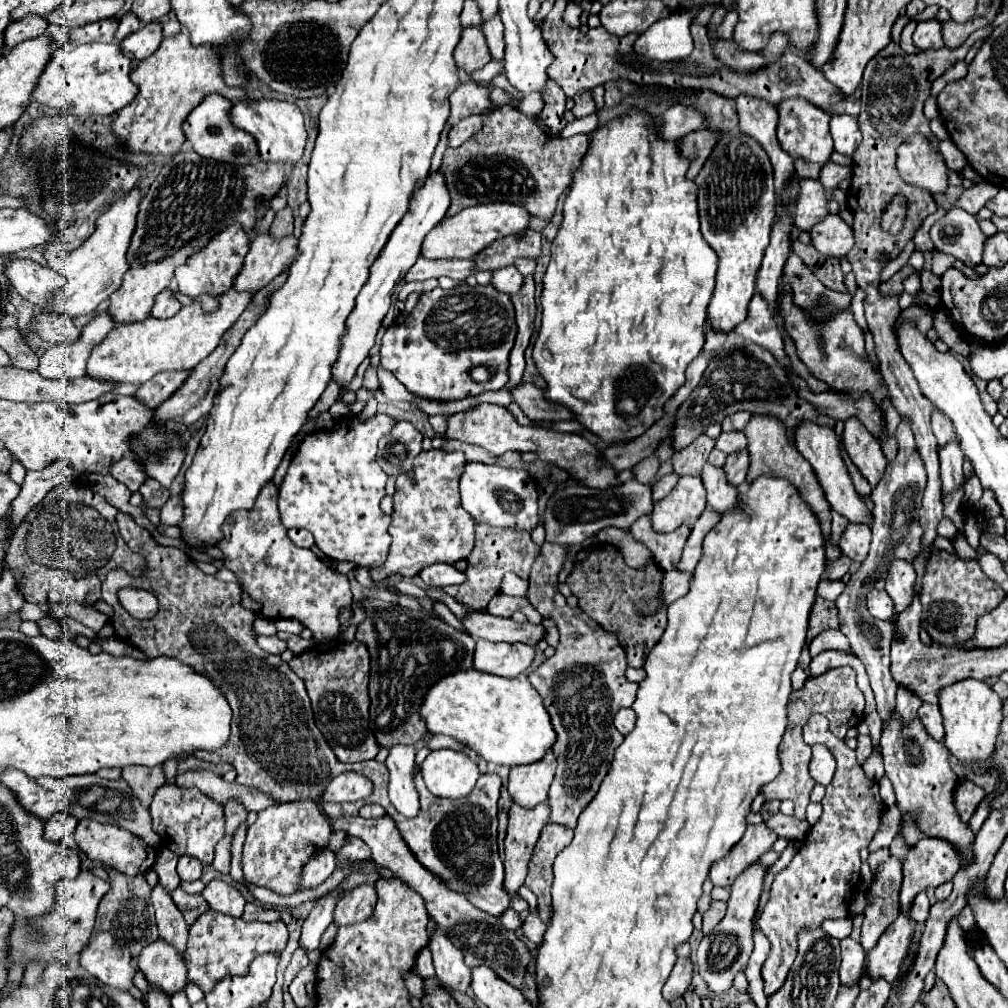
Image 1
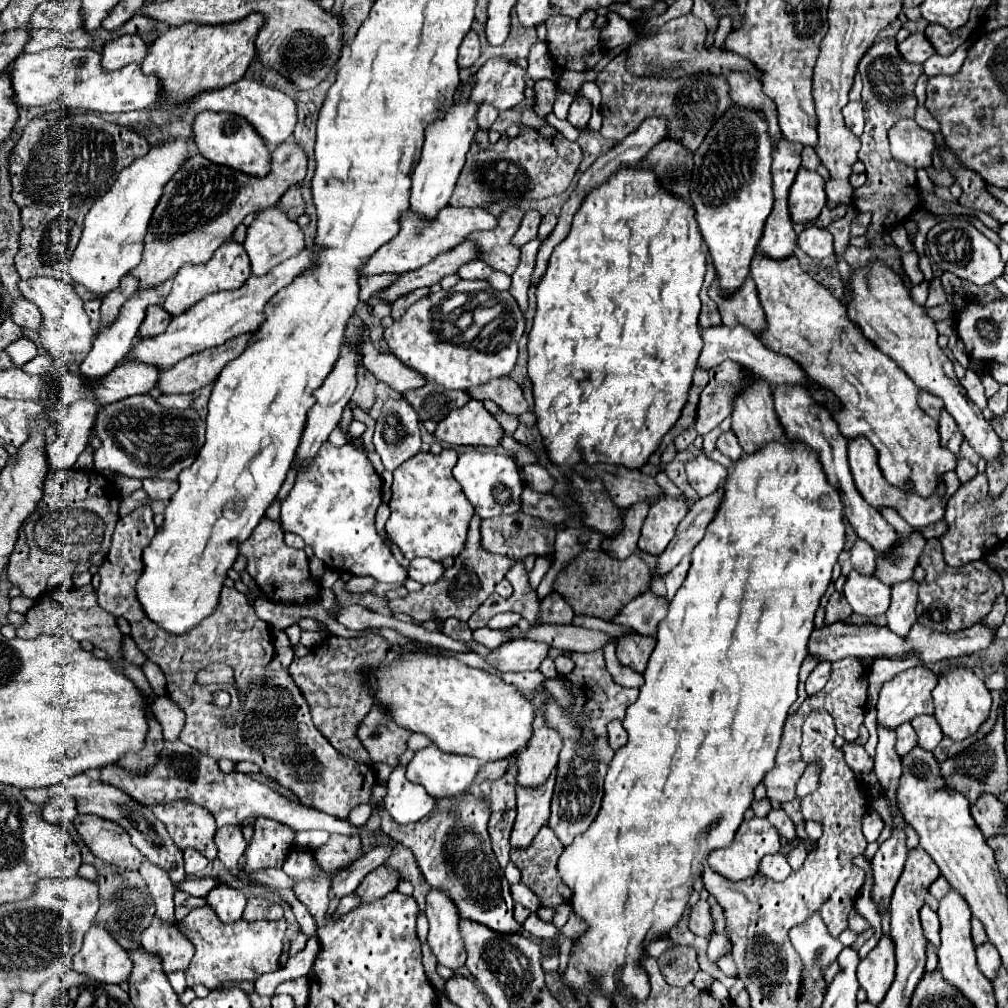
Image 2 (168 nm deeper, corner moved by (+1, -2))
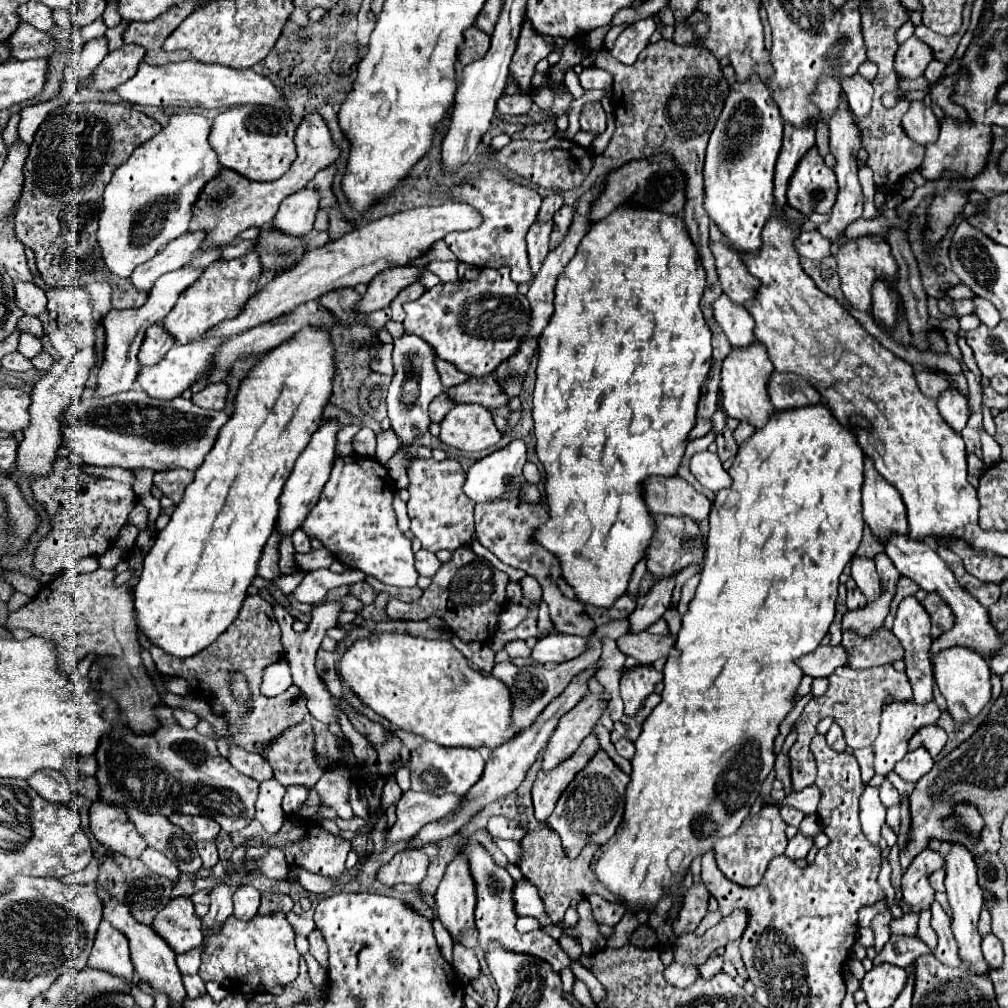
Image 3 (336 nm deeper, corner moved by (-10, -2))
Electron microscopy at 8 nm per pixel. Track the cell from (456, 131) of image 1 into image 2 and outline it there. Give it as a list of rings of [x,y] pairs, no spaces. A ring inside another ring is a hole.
[[[483,103],[483,105],[481,105],[481,109],[479,109],[479,113],[477,113],[477,123],[479,123],[479,129],[487,131],[487,129],[493,125],[493,121],[497,119],[497,115],[499,115],[499,111],[497,111],[493,105]]]

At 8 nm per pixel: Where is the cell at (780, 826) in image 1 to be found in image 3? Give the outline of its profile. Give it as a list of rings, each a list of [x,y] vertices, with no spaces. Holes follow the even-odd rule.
[[[782,805],[782,807],[780,807],[780,815],[782,815],[782,819],[784,819],[788,825],[794,825],[794,827],[798,827],[800,821],[802,821],[802,817],[804,817],[802,811],[798,811],[798,809],[794,809],[794,807],[788,807],[788,805]]]

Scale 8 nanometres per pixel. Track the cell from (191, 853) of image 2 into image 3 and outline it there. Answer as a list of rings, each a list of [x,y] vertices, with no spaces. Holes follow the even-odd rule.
[[[200,841],[196,843],[198,853],[202,857],[202,867],[204,869],[212,869],[218,863],[218,851],[216,851],[216,843],[212,841]]]

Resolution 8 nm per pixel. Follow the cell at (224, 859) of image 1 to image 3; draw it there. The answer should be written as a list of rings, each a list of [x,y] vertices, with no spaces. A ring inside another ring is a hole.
[[[318,927],[308,935],[308,941],[310,941],[310,953],[314,955],[314,959],[322,967],[328,967],[328,945],[326,945],[326,941],[322,937],[322,931]]]

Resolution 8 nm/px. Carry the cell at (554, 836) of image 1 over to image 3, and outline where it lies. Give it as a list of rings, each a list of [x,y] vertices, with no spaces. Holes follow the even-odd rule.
[[[542,827],[540,831],[532,831],[532,833],[526,833],[520,841],[522,845],[522,861],[520,861],[520,871],[524,873],[524,877],[536,885],[540,897],[544,899],[544,905],[546,905],[546,913],[550,915],[550,919],[554,919],[556,923],[564,919],[564,913],[566,909],[572,905],[574,899],[582,901],[594,893],[602,895],[604,899],[608,901],[614,901],[614,897],[598,883],[596,875],[590,871],[590,861],[592,861],[592,855],[594,851],[598,849],[598,845],[588,845],[582,855],[572,861],[566,857],[562,845],[560,845],[560,835],[550,829],[550,827]]]

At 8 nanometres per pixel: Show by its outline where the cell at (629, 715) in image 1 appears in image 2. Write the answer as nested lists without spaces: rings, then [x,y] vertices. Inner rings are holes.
[[[611,721],[609,727],[607,727],[607,731],[609,731],[609,745],[615,751],[627,743],[627,731],[623,729],[623,725],[619,721]]]

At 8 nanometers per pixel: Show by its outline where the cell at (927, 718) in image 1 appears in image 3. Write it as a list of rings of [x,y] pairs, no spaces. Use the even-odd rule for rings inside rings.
[[[926,725],[926,727],[922,727],[920,731],[914,733],[914,737],[908,743],[908,749],[926,747],[928,753],[932,757],[936,757],[944,749],[946,739],[948,739],[948,735],[946,735],[946,731],[942,727],[938,727],[938,725]]]

